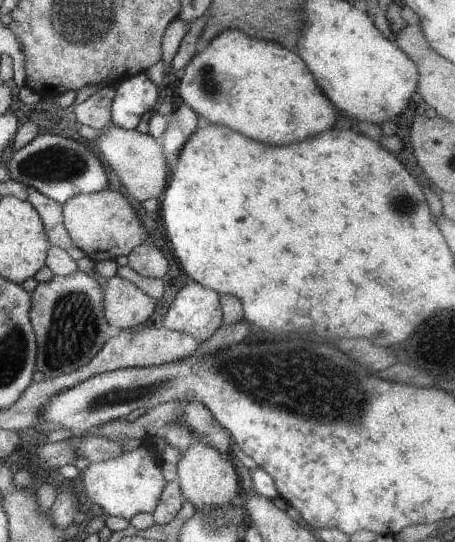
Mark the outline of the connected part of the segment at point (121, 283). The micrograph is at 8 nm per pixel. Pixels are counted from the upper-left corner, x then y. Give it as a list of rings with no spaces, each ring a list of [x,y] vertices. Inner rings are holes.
[[[115,275],[106,279],[101,288],[104,319],[109,326],[127,329],[151,316],[155,300],[141,292],[132,282]]]

